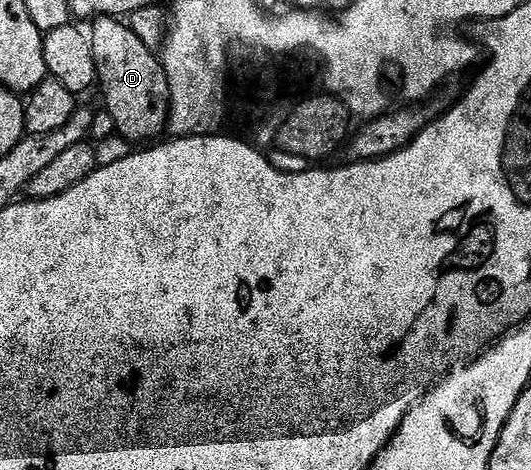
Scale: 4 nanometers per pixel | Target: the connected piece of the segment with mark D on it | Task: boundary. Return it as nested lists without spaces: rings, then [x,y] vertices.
[[[99,17],[92,22],[92,25],[93,29],[90,28],[88,34],[95,55],[96,84],[99,89],[101,85],[101,97],[105,100],[105,109],[109,112],[114,127],[122,133],[120,136],[126,142],[145,141],[148,137],[155,136],[166,124],[171,92],[171,83],[167,79],[160,56],[150,46],[145,45],[143,39],[139,39],[139,35],[135,35],[135,31],[131,31],[124,20],[116,17]]]

